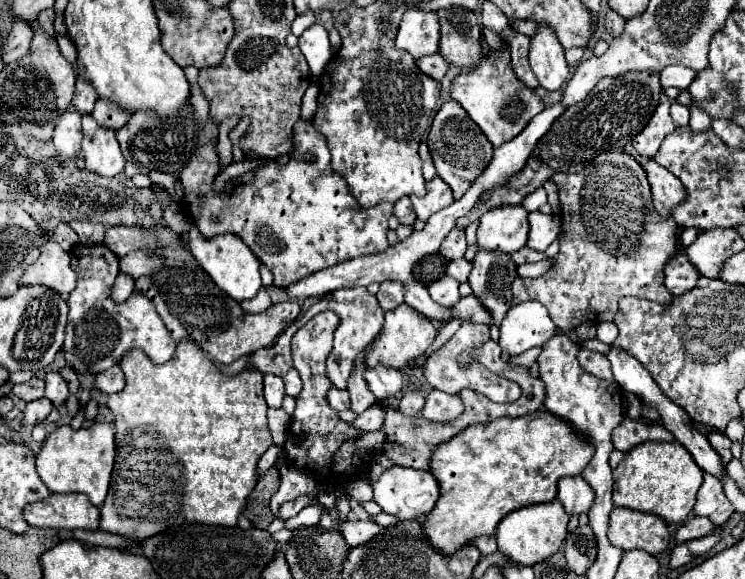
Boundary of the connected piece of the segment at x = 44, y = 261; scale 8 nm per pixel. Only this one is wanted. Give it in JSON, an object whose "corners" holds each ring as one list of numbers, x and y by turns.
{"corners":[[49,239,41,245,39,259,23,273,21,285,45,285,67,297,77,283,77,275,69,261,69,253,65,253,55,241]]}

